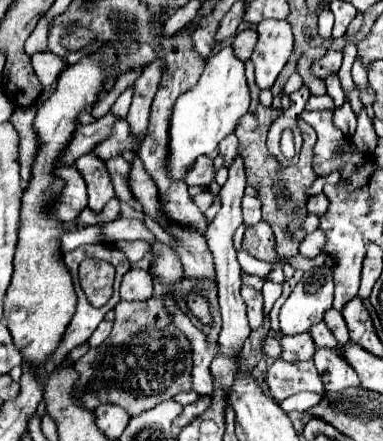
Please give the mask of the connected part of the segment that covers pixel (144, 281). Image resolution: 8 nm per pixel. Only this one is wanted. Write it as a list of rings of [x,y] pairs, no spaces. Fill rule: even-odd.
[[[131,268],[121,280],[121,300],[147,300],[153,294],[153,278],[147,270]]]

